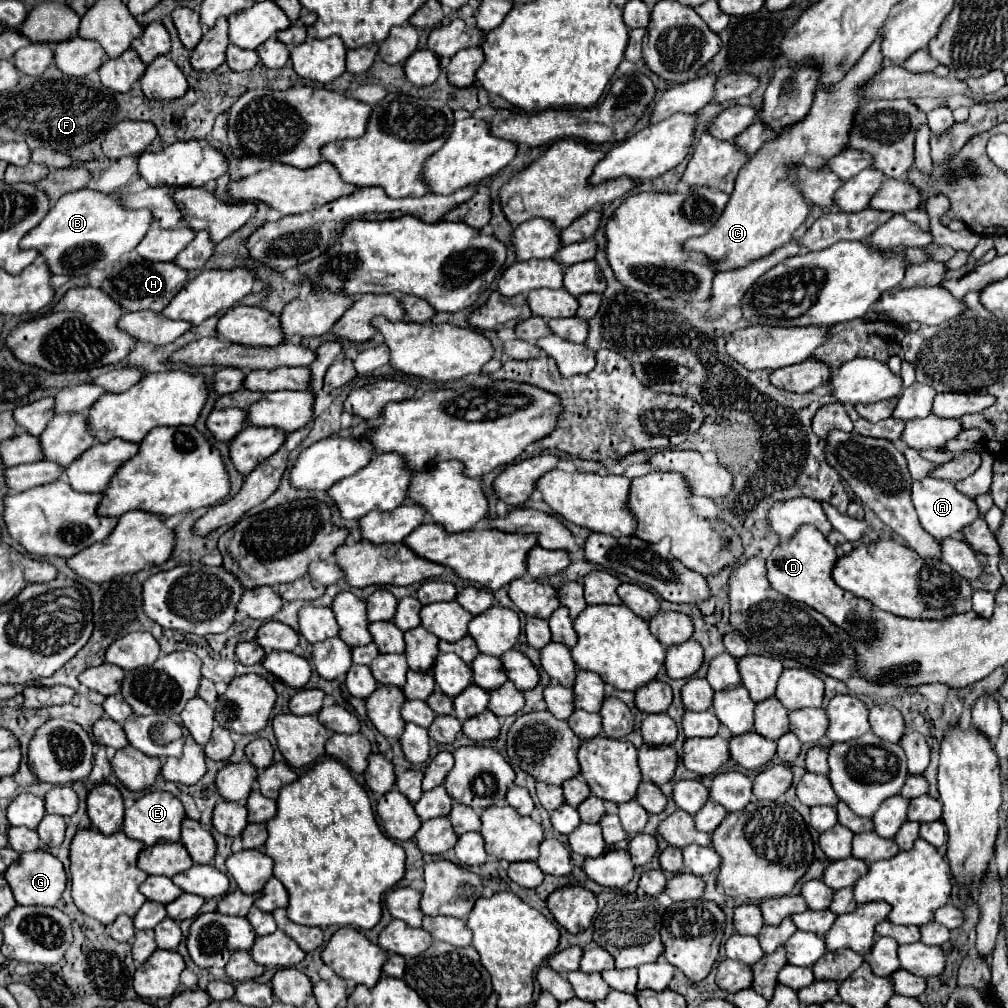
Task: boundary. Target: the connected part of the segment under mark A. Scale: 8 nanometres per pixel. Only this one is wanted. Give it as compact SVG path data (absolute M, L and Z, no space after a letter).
M936 478L916 480L912 484L912 502L916 506L922 528L938 540L960 534L968 524L972 524L976 518L980 518L980 510L976 506L976 502L970 496L958 492L956 486L948 480L936 480Z

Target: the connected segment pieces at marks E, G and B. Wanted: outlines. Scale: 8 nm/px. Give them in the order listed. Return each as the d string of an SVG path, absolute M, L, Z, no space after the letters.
M150 790L126 808L122 830L128 838L154 846L158 842L178 842L182 820L184 808L174 794Z
M34 850L20 854L18 862L10 864L4 872L4 878L14 894L16 904L32 904L32 906L54 906L64 892L66 874L62 862L46 850Z
M80 188L58 198L48 216L22 238L20 246L36 248L46 258L52 274L86 276L94 266L102 270L110 268L122 254L134 250L150 230L152 222L150 210L128 210L118 196Z

